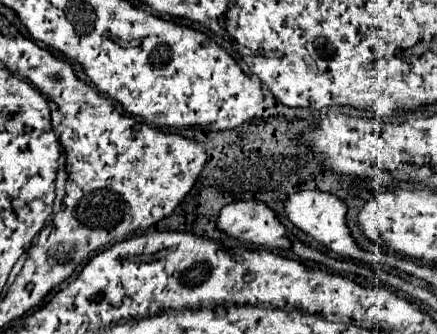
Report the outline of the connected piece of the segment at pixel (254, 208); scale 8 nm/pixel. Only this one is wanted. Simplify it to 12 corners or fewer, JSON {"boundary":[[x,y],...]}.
{"boundary":[[264,202],[224,206],[218,228],[256,248],[292,248]]}

